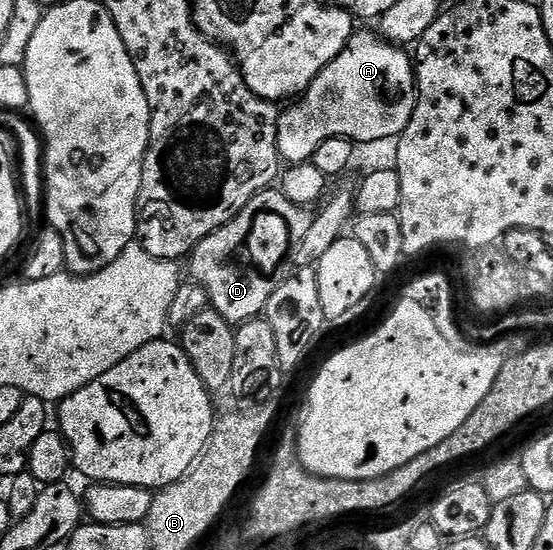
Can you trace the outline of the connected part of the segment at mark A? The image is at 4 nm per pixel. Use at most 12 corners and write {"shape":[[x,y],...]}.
{"shape":[[358,29],[280,111],[277,147],[308,162],[328,138],[400,138],[415,62]]}

